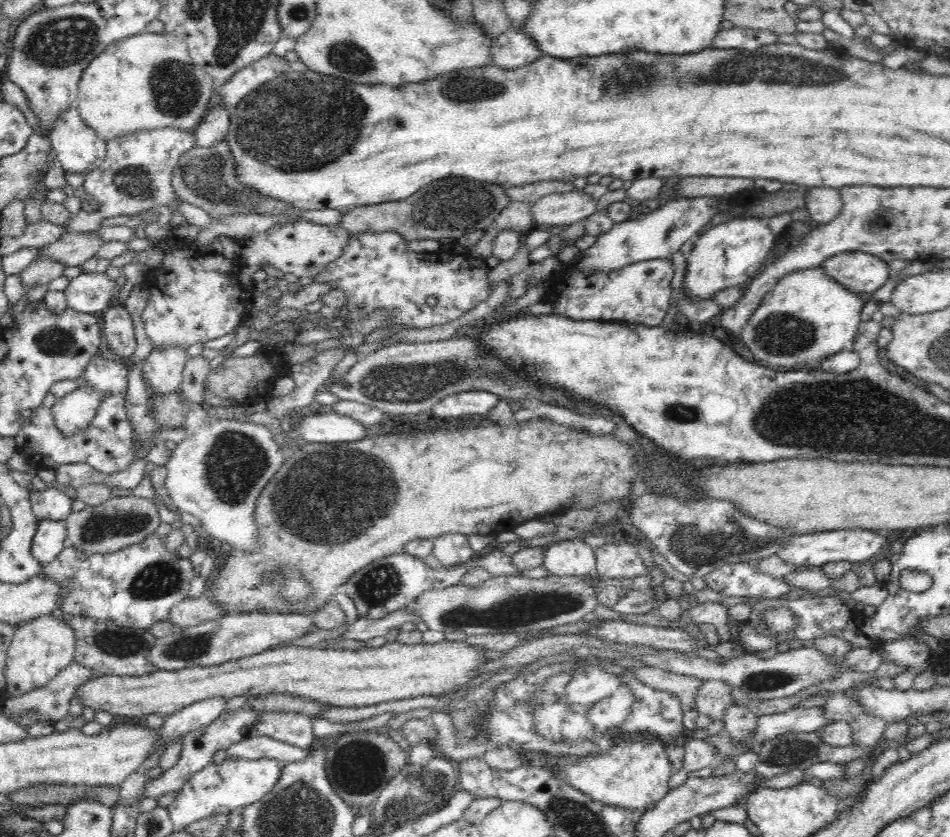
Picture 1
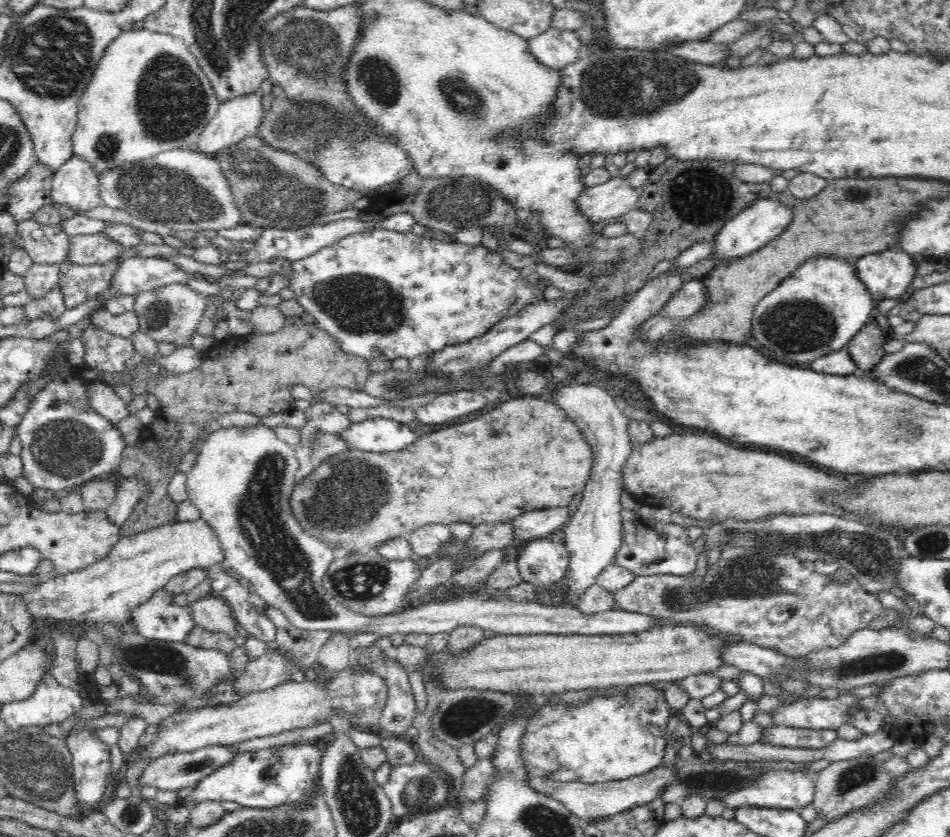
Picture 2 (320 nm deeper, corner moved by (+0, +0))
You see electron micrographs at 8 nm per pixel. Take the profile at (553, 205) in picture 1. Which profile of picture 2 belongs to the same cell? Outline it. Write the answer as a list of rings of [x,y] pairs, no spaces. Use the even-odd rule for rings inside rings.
[[[613,176],[604,184],[585,187],[576,200],[577,210],[592,223],[610,222],[637,208],[640,194],[641,190],[632,188],[627,177]]]

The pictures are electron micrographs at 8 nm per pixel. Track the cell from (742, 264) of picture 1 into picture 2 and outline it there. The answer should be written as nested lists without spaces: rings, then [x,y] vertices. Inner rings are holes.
[[[764,197],[755,200],[722,226],[722,230],[718,232],[718,236],[713,241],[713,254],[716,255],[718,262],[742,259],[743,256],[756,252],[759,248],[780,236],[792,223],[793,219],[792,207],[780,203],[775,197]]]

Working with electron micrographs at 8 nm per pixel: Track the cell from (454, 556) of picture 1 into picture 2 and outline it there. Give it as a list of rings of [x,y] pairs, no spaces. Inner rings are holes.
[[[427,524],[415,528],[406,536],[410,542],[412,551],[419,557],[430,557],[442,548],[442,544],[454,545],[454,538],[450,527],[445,524]]]

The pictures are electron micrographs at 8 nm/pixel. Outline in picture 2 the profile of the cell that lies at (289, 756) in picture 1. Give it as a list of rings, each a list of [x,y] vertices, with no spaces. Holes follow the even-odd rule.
[[[205,746],[194,752],[177,752],[155,758],[148,763],[138,779],[137,786],[156,787],[159,790],[182,790],[182,788],[194,788],[205,776],[212,774],[217,768],[228,764],[238,753],[234,746]]]

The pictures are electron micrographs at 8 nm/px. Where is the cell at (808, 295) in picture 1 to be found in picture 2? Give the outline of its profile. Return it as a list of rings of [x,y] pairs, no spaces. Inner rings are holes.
[[[838,256],[807,258],[788,278],[758,302],[752,316],[752,336],[747,344],[767,355],[768,359],[806,367],[814,359],[844,348],[874,315],[874,302],[868,287],[856,275],[854,262]]]

